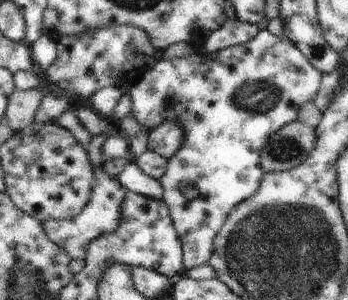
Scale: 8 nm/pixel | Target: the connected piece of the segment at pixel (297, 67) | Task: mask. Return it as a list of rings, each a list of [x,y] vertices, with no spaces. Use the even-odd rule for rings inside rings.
[[[259,30],[251,41],[218,52],[161,60],[128,90],[140,129],[150,132],[171,119],[183,125],[183,147],[167,160],[167,171],[158,180],[163,188],[162,200],[167,204],[180,237],[185,271],[209,263],[215,236],[229,213],[239,203],[253,197],[261,185],[264,173],[259,163],[267,140],[288,123],[293,123],[300,107],[315,99],[323,74],[285,35]]]

